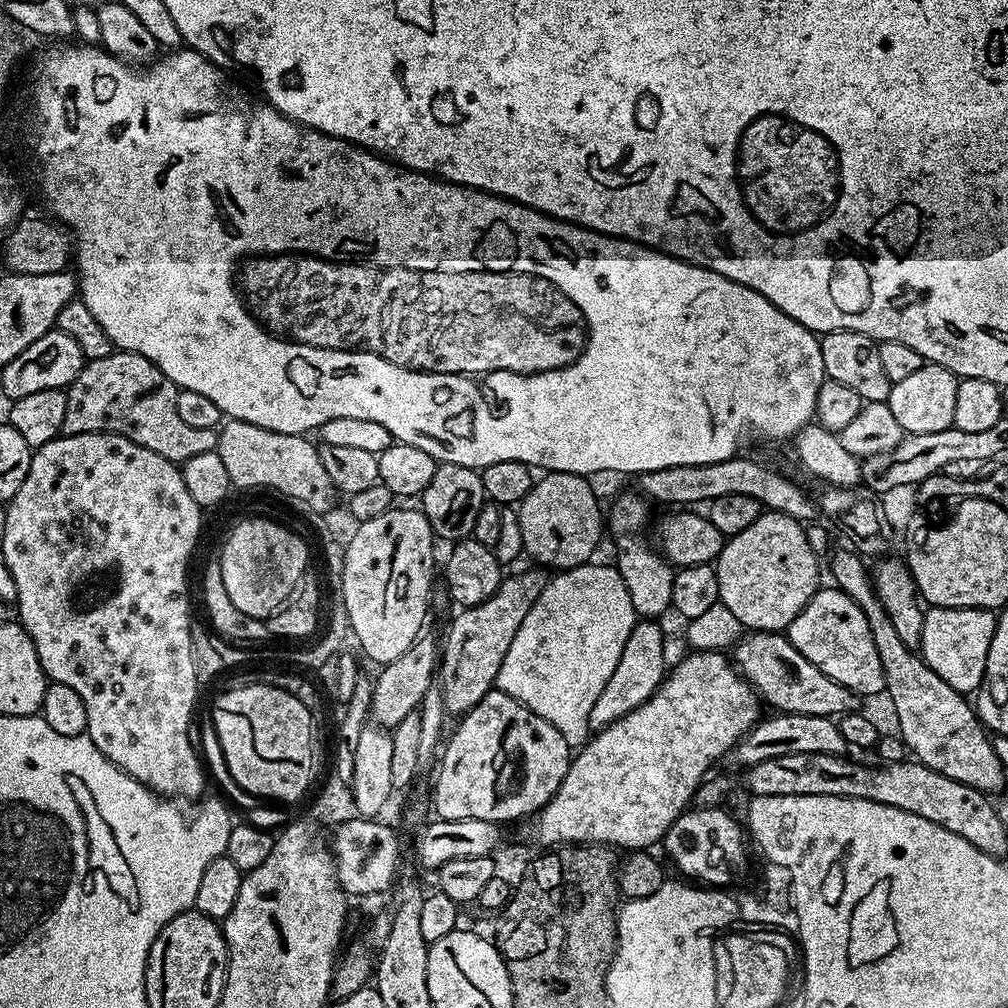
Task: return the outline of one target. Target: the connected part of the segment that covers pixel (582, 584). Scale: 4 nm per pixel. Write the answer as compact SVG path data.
M589 562L580 564L577 568L557 571L549 579L542 594L538 594L538 602L534 602L534 606L530 606L530 614L526 614L522 626L518 626L518 634L514 634L514 642L510 642L510 650L506 650L506 658L502 658L502 666L496 675L495 687L499 691L514 698L522 706L526 706L534 714L541 716L546 722L550 722L550 726L554 726L554 730L558 730L558 734L562 734L562 738L566 738L568 747L572 750L579 750L588 743L590 739L590 710L594 710L594 702L598 702L598 694L602 694L602 690L606 690L606 682L610 682L610 674L614 674L614 666L618 666L618 658L622 658L622 646L626 646L626 638L630 638L632 628L638 622L636 611L630 602L630 594L626 590L626 582L622 582L620 571L611 563L596 563Z

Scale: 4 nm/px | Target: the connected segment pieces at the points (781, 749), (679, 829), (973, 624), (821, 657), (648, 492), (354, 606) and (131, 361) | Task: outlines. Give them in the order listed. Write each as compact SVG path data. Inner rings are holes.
M786 712L783 714L772 714L767 718L761 719L751 731L747 732L736 743L735 748L730 753L730 760L736 764L744 764L743 766L751 766L762 762L766 758L778 758L782 754L834 754L835 756L843 756L849 751L846 738L842 738L842 730L839 723L835 719L828 716L807 716L806 714L794 714Z
M689 807L680 813L664 835L663 847L668 847L668 856L688 876L697 876L697 881L708 886L728 886L750 872L750 852L742 846L742 824L724 813L723 807Z
M929 607L922 622L922 638L918 649L930 670L954 690L965 694L977 691L986 670L986 654L994 638L996 616L987 608Z
M835 586L821 587L808 599L808 605L798 613L786 629L788 641L822 674L842 682L857 697L876 696L885 691L884 671L870 634L868 619L845 592Z
M737 454L731 460L699 464L698 466L670 466L666 470L650 470L635 477L635 491L645 500L656 504L676 504L672 506L701 506L718 498L727 496L745 496L754 498L767 511L780 512L801 522L817 519L817 501L808 497L792 480L787 480L780 472L759 464L756 460L743 460ZM656 503L656 504L655 504Z
M399 506L393 507L386 511L384 514L378 515L374 519L361 521L357 526L354 534L346 540L345 552L345 564L344 564L344 577L342 578L342 590L345 594L346 602L346 614L349 615L349 626L351 628L351 635L360 643L360 648L369 656L370 659L376 663L376 666L383 666L394 662L394 658L398 658L398 654L403 654L413 642L416 637L421 635L422 629L420 628L424 624L424 615L430 612L430 601L432 593L434 591L434 585L432 585L432 571L437 571L438 560L436 564L436 548L432 543L435 543L436 537L432 533L432 527L429 524L429 520L424 516L421 509L416 508L412 510L410 508L399 508Z
M113 350L106 358L87 361L66 391L66 418L62 418L65 436L112 432L138 446L146 446L146 450L154 450L154 454L162 454L162 458L177 466L183 466L197 454L216 450L217 429L194 430L194 426L186 426L178 415L176 383L137 352Z

